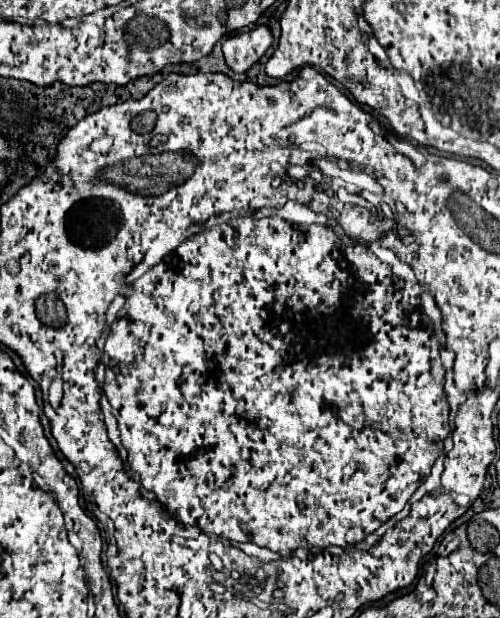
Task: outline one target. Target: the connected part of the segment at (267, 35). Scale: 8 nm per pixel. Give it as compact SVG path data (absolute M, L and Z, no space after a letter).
M260 25L252 31L240 31L222 43L222 53L226 65L234 73L248 71L272 45L272 33L266 25Z

